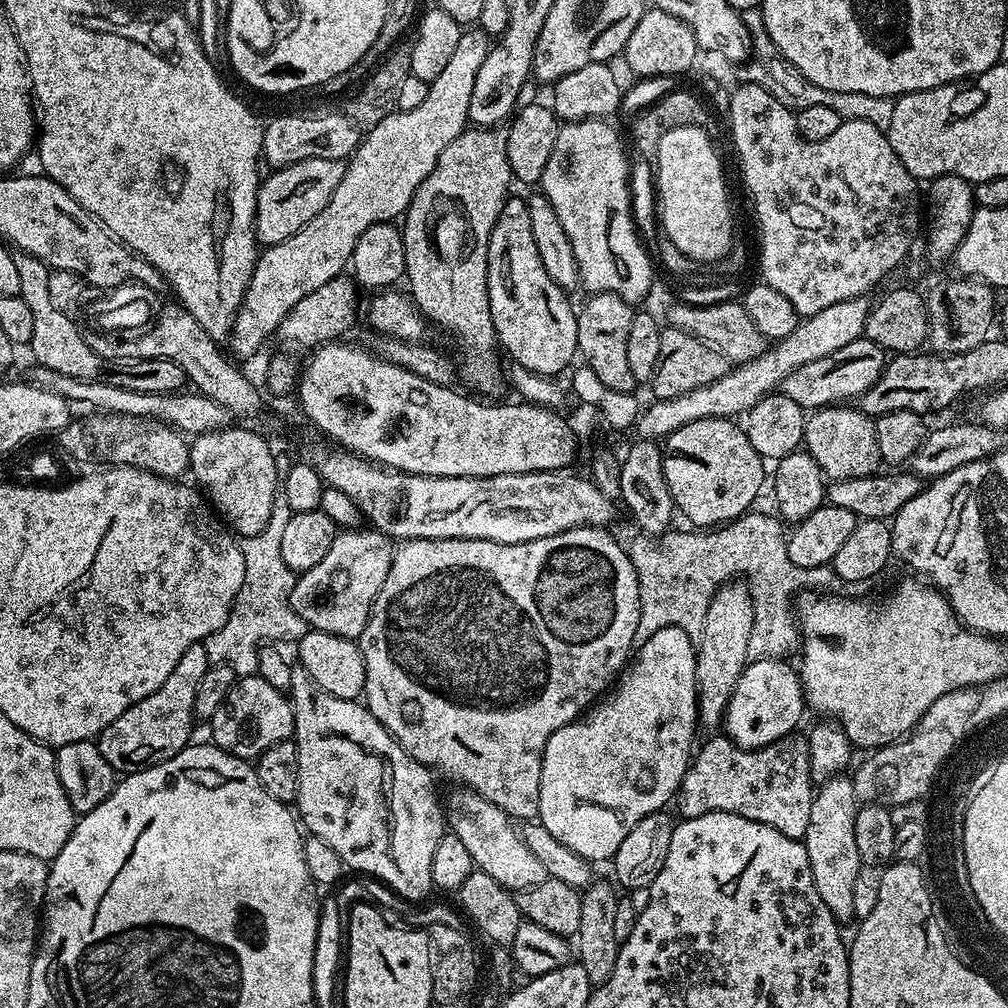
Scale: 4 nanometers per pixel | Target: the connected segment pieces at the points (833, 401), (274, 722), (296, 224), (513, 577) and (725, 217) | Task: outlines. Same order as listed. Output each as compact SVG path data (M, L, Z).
M863 338L842 346L842 350L834 350L834 354L826 354L826 358L818 358L814 362L806 362L806 366L798 366L798 370L790 370L786 378L778 386L783 398L792 398L802 409L815 410L839 405L841 402L852 402L863 392L870 390L874 382L882 374L886 363L886 353L874 342Z
M258 674L242 676L212 716L211 743L240 760L255 761L266 749L293 735L294 714L291 699L281 689L270 686Z
M306 158L285 168L269 171L256 195L256 239L261 245L277 244L302 230L330 202L344 177L345 161Z
M575 528L574 530L559 532L550 538L538 538L537 540L518 542L517 544L499 544L498 542L490 542L489 540L405 540L393 551L390 568L385 576L385 581L382 582L382 590L378 590L376 601L372 607L372 613L366 622L366 630L362 630L358 641L365 670L362 703L365 708L370 710L370 714L374 714L374 718L378 718L378 722L382 722L384 729L404 747L406 754L410 758L414 758L433 773L439 774L441 772L446 779L456 780L452 782L466 787L472 792L477 792L482 798L486 798L486 802L494 802L494 806L501 808L505 814L511 816L513 821L516 822L532 822L540 815L542 758L544 757L546 742L550 742L550 734L554 734L554 730L562 730L564 724L572 723L573 720L577 719L583 713L580 711L584 707L587 709L593 701L603 697L613 687L617 677L625 671L626 665L629 663L630 657L634 652L634 630L638 630L638 618L640 617L638 578L632 565L632 559L628 557L625 545L623 543L620 545L610 533L611 531L608 528Z
M678 126L677 128L672 128L670 134L662 134L662 142L658 142L654 163L656 163L656 188L660 191L660 220L664 223L662 232L669 236L678 250L682 250L682 253L689 255L690 258L711 261L721 259L731 250L734 236L732 236L732 208L728 205L728 188L724 185L724 168L720 165L720 156L716 153L716 148L712 145L711 138L704 131L705 129L701 126Z

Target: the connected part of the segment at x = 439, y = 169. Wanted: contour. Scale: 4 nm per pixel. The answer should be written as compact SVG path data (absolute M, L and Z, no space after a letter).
M465 127L458 138L442 150L434 170L418 185L402 217L406 250L404 271L410 299L429 325L440 324L442 331L452 332L460 347L459 375L476 384L481 392L477 393L484 398L495 397L492 395L506 384L490 314L488 239L510 195L508 187L514 184L506 158L507 137L504 130Z

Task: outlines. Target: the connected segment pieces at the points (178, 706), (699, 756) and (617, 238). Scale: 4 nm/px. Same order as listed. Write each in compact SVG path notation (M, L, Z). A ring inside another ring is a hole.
M203 643L192 644L190 650L182 654L182 662L178 662L170 678L166 678L166 682L162 682L162 686L154 690L154 694L134 702L125 712L118 714L118 718L114 718L110 726L101 730L98 743L102 758L110 762L117 774L140 772L152 764L169 760L188 747L193 739L192 724L196 720L194 698L209 666Z
M723 734L712 736L704 745L695 749L686 774L680 783L680 790L674 797L674 804L680 807L680 816L685 820L698 818L711 812L738 814L750 818L786 834L786 838L803 841L806 825L810 822L810 806L814 795L814 785L810 774L810 754L808 741L803 735L783 736L778 742L767 744L755 750L740 748Z
M603 119L565 123L558 142L554 142L554 154L550 154L550 162L546 162L539 187L554 206L554 214L558 214L558 222L562 222L562 230L566 230L570 238L570 246L574 246L580 284L585 293L609 292L618 294L618 298L630 305L639 305L639 300L652 288L652 260L636 237L632 204L628 201L628 160L615 130Z

